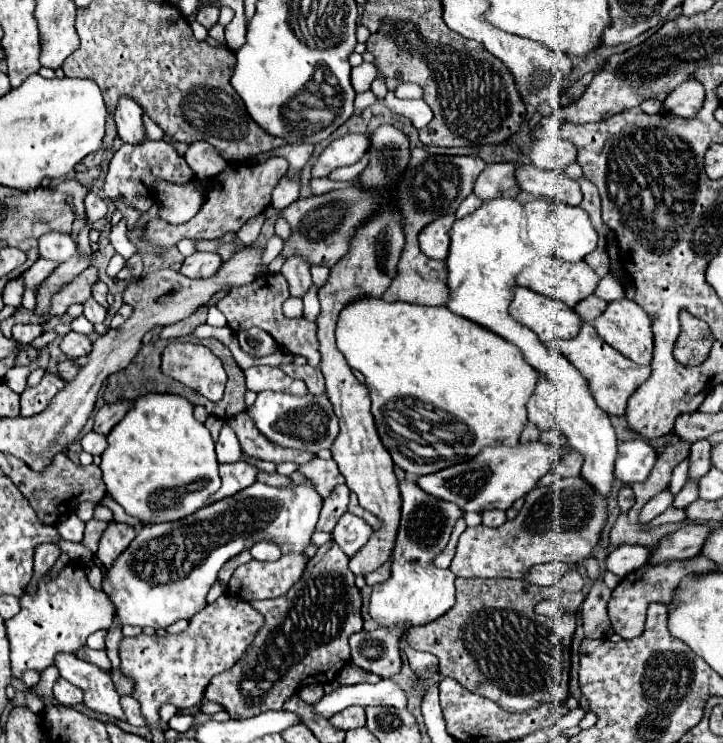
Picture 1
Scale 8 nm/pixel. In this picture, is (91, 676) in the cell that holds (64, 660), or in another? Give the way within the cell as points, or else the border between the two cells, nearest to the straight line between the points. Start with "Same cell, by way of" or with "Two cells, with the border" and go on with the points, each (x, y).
Same cell, by way of (95, 672)

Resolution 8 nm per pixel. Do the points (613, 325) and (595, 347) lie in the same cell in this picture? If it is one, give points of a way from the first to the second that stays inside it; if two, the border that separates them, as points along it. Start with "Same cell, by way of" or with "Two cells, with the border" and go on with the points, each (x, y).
Two cells, with the border (592, 324), (597, 333), (613, 349), (619, 351), (621, 355), (637, 363), (637, 365), (650, 366)

